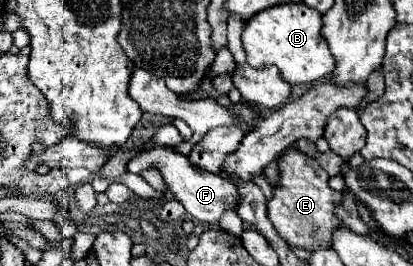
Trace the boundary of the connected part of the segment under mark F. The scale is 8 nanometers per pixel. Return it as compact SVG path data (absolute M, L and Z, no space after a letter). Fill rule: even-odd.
M156 145L152 149L140 151L134 159L128 161L128 171L130 173L142 173L144 169L150 169L150 167L154 167L154 169L158 169L162 173L162 179L170 187L174 199L178 203L182 203L184 209L186 209L186 213L190 217L198 219L198 221L206 221L206 223L218 225L218 221L220 221L220 217L222 217L222 213L226 209L236 209L234 207L234 199L238 199L236 187L230 181L222 179L220 175L212 175L208 171L202 171L186 155L178 153L174 147ZM226 193L230 193L228 199L226 199Z

